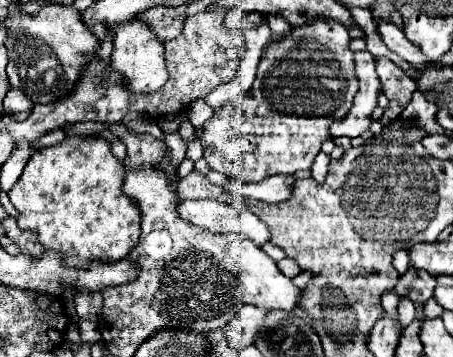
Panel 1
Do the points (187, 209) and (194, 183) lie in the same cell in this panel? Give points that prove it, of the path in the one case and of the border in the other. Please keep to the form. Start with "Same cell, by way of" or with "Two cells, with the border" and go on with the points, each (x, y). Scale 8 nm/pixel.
Two cells, with the border (180, 200), (209, 199), (216, 200), (217, 202), (223, 202)

